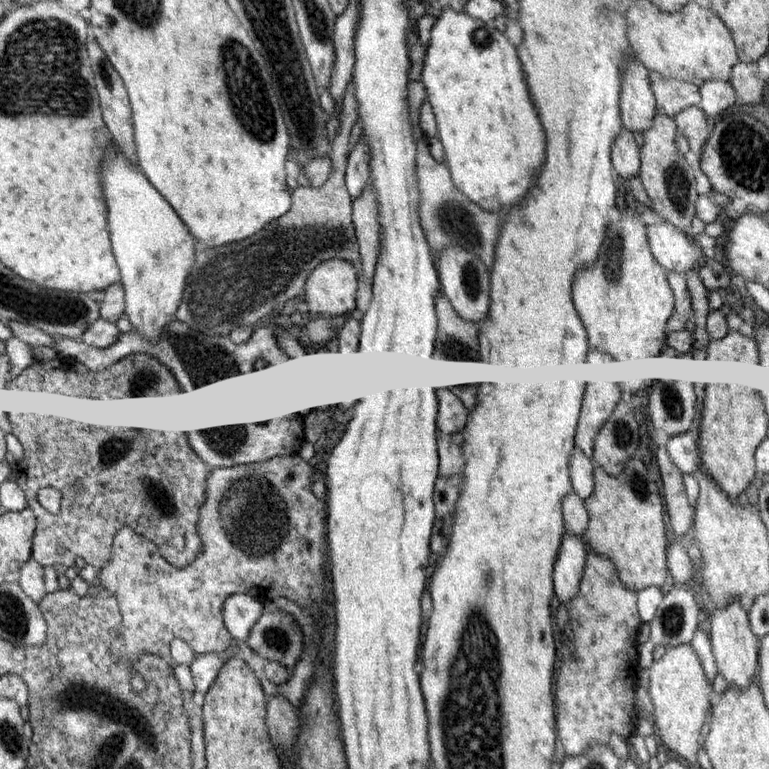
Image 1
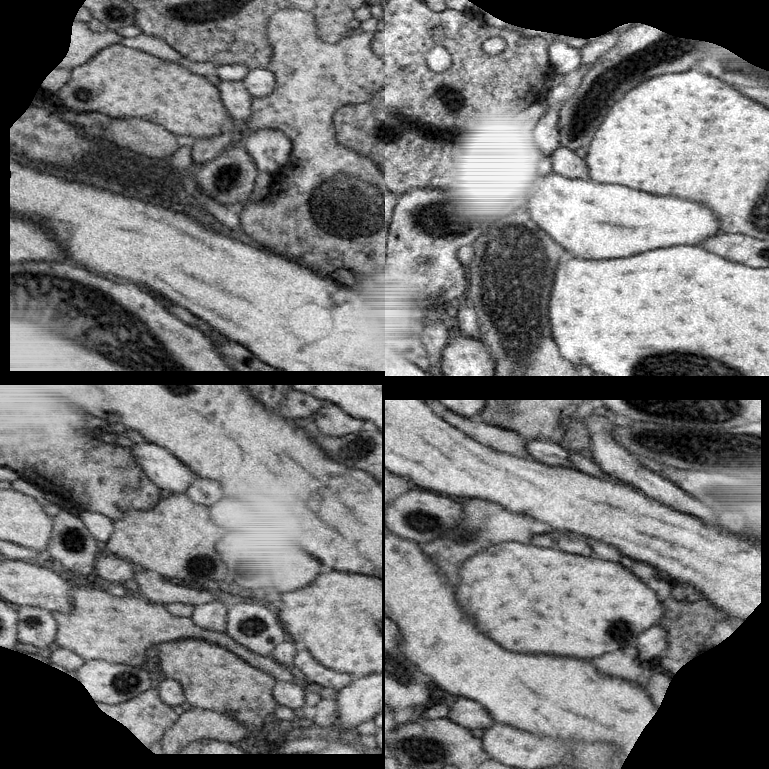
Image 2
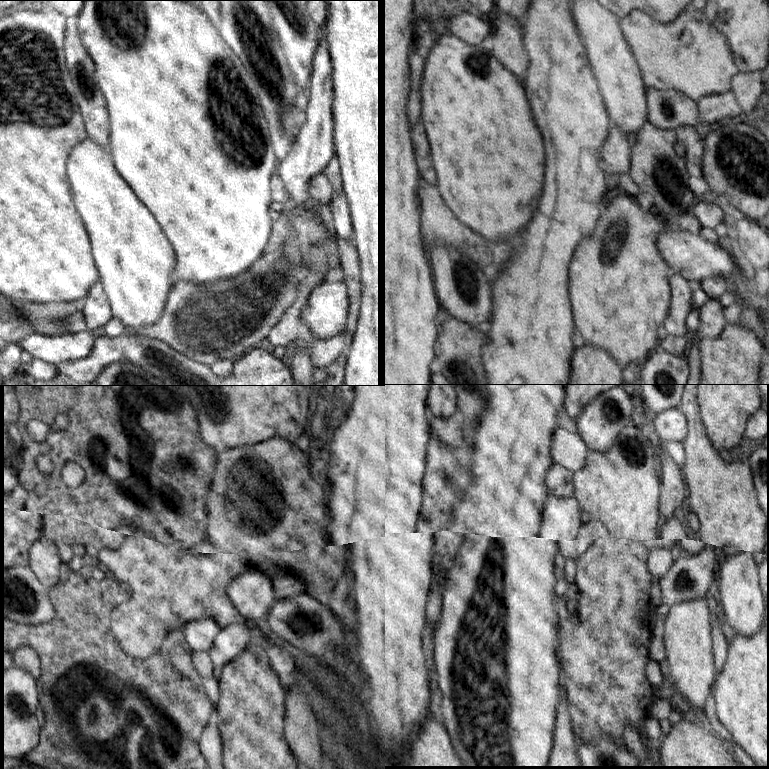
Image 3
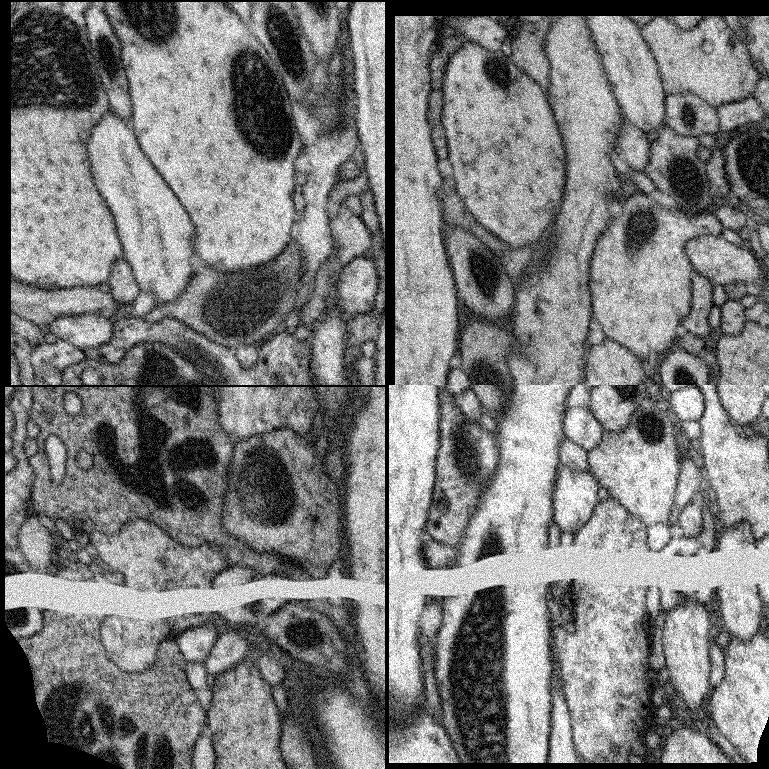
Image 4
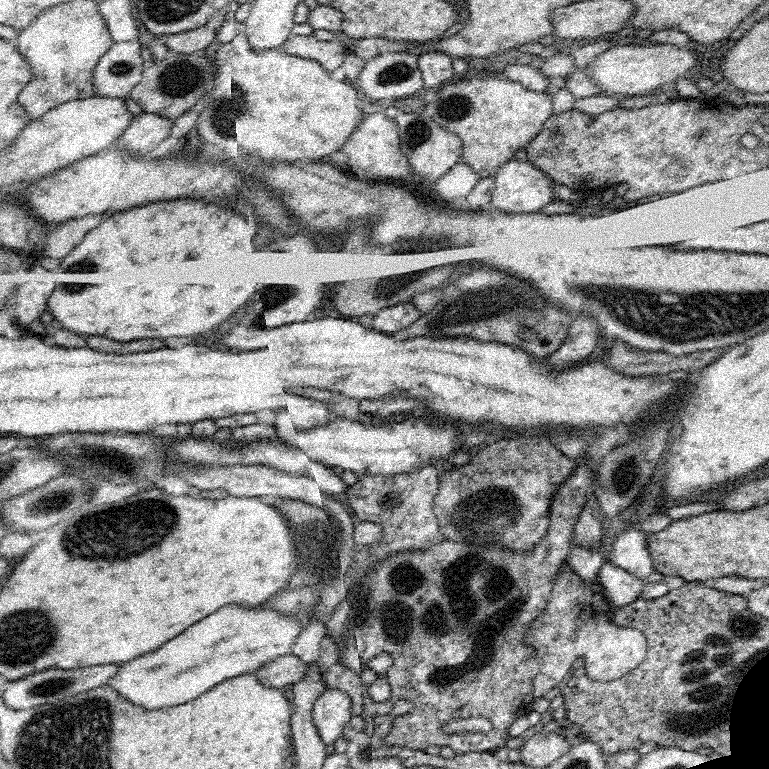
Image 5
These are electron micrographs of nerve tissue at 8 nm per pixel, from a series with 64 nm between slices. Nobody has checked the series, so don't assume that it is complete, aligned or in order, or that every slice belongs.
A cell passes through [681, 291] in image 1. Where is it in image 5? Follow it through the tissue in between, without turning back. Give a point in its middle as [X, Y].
[330, 55]

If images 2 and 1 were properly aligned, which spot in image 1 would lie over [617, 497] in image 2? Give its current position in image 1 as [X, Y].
[366, 108]

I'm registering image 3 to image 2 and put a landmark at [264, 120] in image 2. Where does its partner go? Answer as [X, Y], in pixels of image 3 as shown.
[229, 613]

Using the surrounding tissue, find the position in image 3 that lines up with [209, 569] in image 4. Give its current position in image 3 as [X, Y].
[217, 577]

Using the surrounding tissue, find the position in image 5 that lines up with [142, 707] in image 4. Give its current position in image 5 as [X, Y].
[682, 641]

